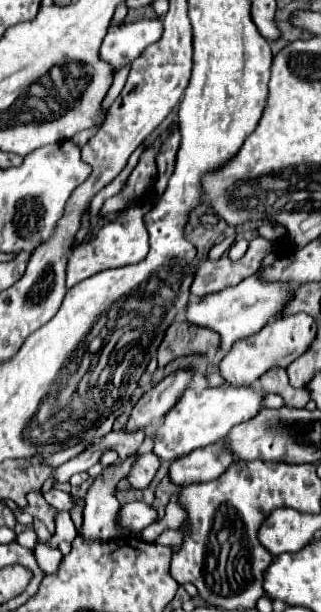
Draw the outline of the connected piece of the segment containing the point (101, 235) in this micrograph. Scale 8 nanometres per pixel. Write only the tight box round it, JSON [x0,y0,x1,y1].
[67,202,152,288]

